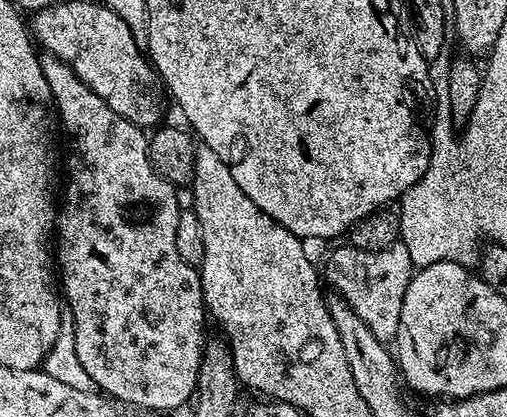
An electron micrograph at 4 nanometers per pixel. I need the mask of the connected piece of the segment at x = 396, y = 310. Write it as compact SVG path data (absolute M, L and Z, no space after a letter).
M397 241L391 248L383 252L363 252L359 248L342 244L329 258L323 274L333 285L332 289L371 328L371 332L380 342L392 343L399 332L399 320L403 312L403 296L407 292L407 284L412 280L415 267L411 260L411 252Z

